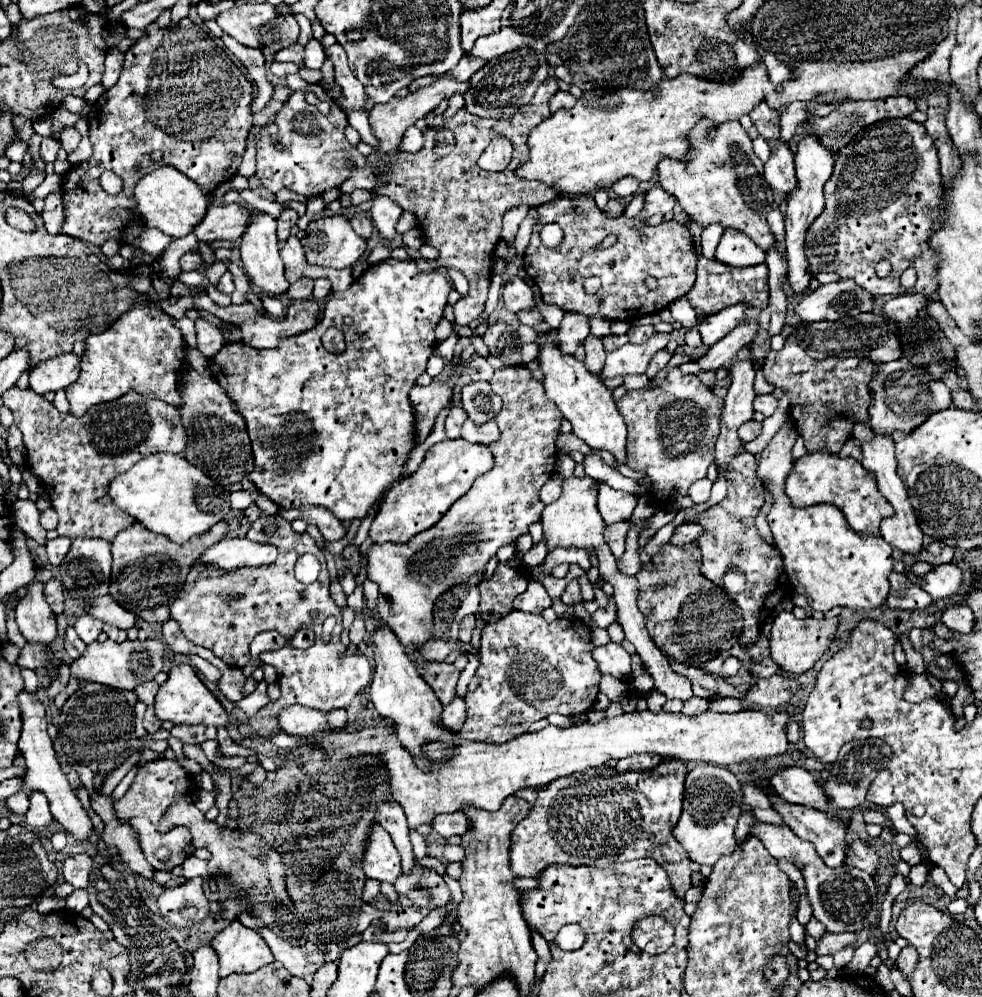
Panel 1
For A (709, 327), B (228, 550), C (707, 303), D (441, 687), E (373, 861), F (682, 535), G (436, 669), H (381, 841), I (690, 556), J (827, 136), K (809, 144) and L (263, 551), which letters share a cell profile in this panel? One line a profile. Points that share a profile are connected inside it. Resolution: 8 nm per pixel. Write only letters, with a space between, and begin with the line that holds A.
A
B L
C
D G
E H
F
I
J
K

